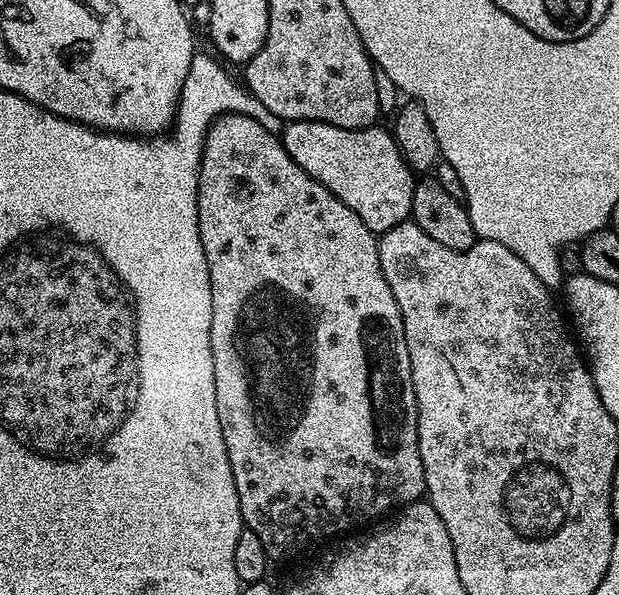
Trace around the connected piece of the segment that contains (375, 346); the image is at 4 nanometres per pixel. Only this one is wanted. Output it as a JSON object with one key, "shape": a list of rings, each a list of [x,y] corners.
{"shape":[[[222,114],[206,129],[198,173],[198,223],[212,288],[209,340],[213,374],[216,376],[216,410],[229,463],[232,464],[236,492],[240,496],[243,527],[260,536],[260,544],[264,544],[267,554],[277,556],[302,550],[333,534],[345,535],[363,524],[389,515],[395,508],[405,508],[411,502],[419,501],[426,493],[426,481],[418,447],[418,405],[412,388],[408,344],[404,340],[404,324],[396,296],[392,296],[392,288],[388,280],[384,280],[384,272],[380,268],[378,238],[368,224],[364,224],[348,204],[336,200],[324,184],[312,180],[312,176],[308,176],[308,172],[288,156],[279,135],[268,132],[264,124],[252,120],[247,114]]]}

